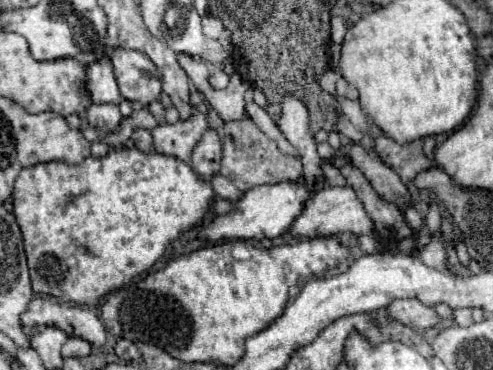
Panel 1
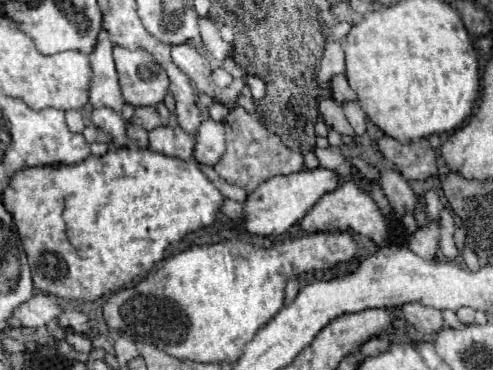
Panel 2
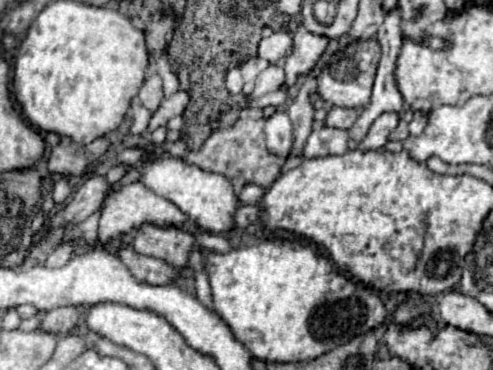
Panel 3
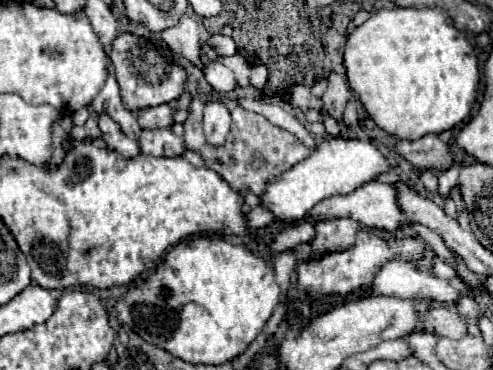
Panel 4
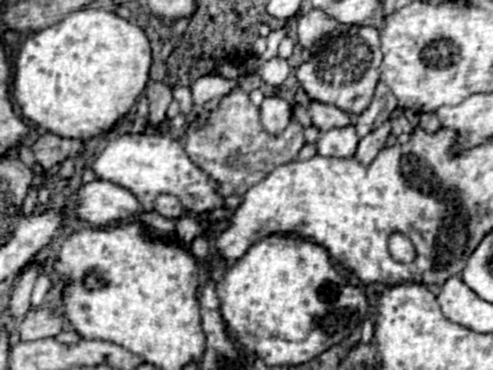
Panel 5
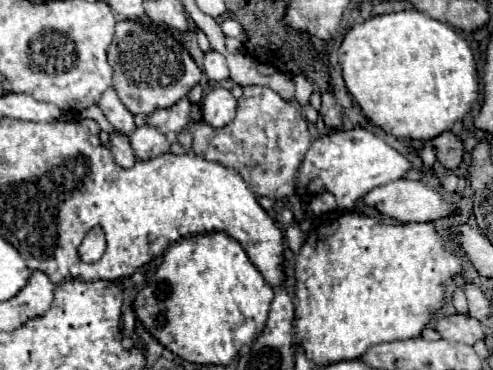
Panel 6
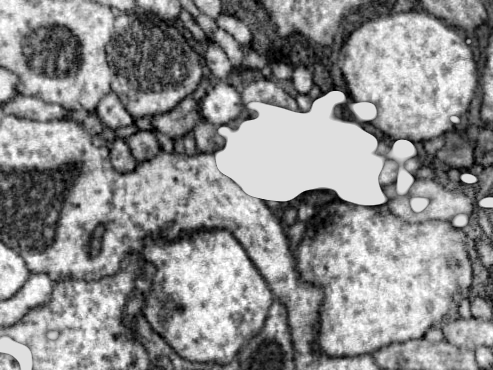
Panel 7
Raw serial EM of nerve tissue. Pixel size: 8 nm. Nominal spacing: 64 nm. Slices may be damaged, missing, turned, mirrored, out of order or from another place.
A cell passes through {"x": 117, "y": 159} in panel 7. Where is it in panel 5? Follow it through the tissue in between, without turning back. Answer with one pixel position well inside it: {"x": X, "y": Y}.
{"x": 369, "y": 147}

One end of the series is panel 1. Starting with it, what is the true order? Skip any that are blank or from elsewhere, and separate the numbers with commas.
1, 2, 3, 4, 5, 6, 7

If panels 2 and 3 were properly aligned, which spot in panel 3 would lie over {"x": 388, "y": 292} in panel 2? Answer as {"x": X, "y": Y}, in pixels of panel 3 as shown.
{"x": 104, "y": 292}

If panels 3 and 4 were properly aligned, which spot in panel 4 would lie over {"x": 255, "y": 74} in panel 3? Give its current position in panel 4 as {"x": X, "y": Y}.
{"x": 237, "y": 74}

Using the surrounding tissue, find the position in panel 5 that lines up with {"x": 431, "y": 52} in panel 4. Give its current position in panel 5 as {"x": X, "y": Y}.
{"x": 61, "y": 52}

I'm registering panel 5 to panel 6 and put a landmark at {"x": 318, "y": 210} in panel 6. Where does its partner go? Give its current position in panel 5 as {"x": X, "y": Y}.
{"x": 174, "y": 210}

